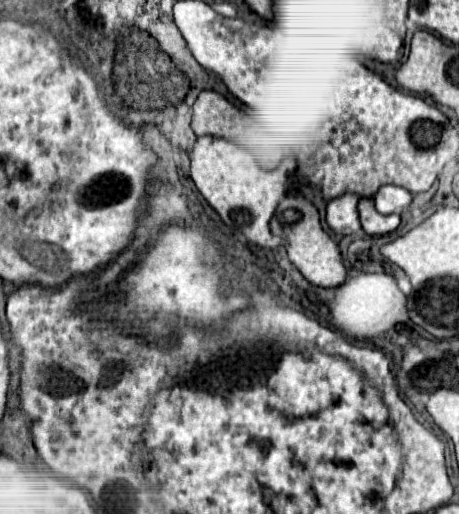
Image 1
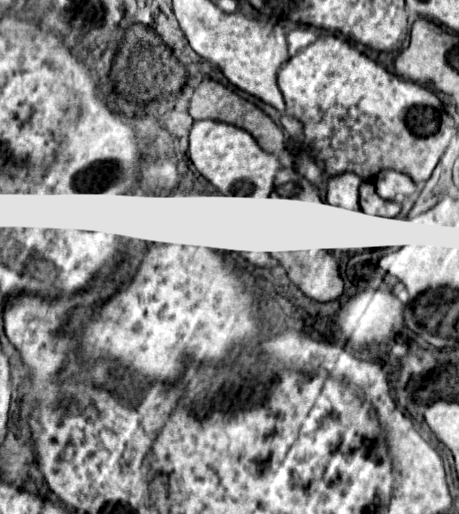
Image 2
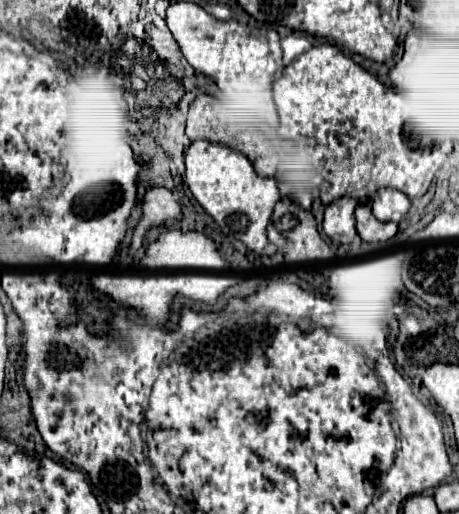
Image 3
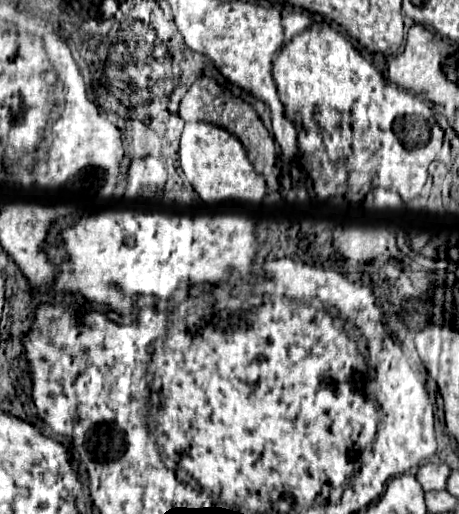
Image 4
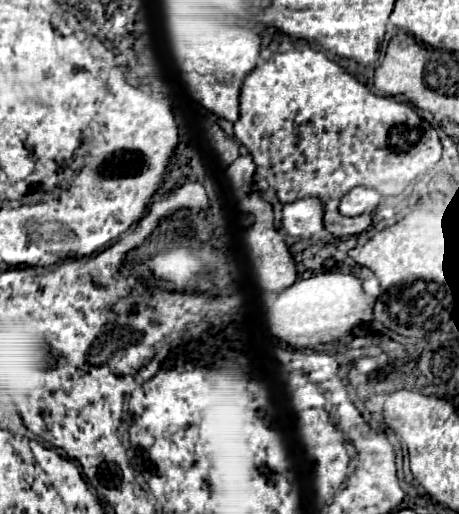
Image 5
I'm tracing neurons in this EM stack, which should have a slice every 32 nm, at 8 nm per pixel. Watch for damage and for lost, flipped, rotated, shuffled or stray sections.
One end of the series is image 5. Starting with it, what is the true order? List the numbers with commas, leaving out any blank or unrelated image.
5, 1, 3, 2, 4

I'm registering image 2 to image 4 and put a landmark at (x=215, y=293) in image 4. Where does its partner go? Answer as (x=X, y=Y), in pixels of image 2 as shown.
(x=223, y=375)

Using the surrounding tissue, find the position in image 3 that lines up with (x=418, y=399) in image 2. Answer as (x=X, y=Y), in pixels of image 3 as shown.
(x=415, y=362)

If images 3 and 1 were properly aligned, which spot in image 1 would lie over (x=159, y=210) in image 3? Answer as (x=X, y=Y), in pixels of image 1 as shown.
(x=162, y=202)

